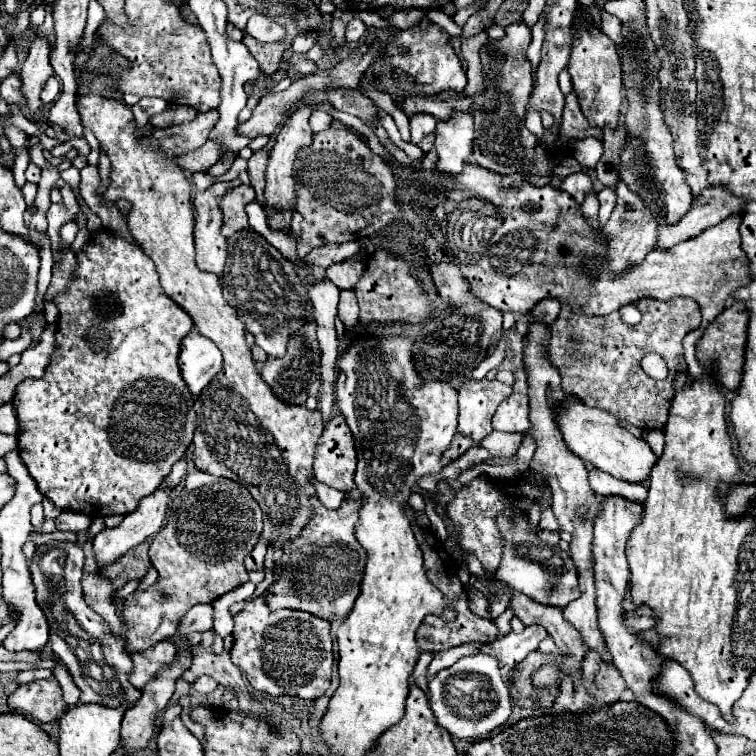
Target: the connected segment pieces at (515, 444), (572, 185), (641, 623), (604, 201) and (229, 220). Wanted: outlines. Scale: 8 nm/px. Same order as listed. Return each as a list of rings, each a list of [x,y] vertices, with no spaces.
[[[491,432],[491,436],[487,436],[487,440],[483,440],[483,448],[487,448],[493,458],[507,458],[511,454],[517,452],[521,444],[521,434],[505,434],[505,432]]]
[[[577,172],[577,174],[567,176],[561,182],[561,190],[569,192],[579,204],[583,204],[585,196],[593,190],[593,180],[591,180],[591,176],[587,172]]]
[[[643,608],[643,616],[641,614],[631,614],[631,630],[649,630],[655,628],[657,620],[655,620],[655,612],[651,612],[651,608]]]
[[[603,188],[601,192],[597,192],[597,200],[599,200],[599,220],[601,224],[605,224],[615,208],[615,192],[611,188]]]
[[[233,190],[223,198],[223,225],[222,234],[225,237],[231,236],[239,228],[247,226],[247,214],[245,214],[245,200],[243,196]]]

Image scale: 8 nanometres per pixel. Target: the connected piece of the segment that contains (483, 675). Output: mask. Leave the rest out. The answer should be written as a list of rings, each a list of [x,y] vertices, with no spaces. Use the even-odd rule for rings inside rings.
[[[473,654],[455,662],[451,668],[441,670],[429,682],[429,706],[437,724],[459,740],[483,740],[511,714],[509,690],[501,678],[501,668],[495,656]]]

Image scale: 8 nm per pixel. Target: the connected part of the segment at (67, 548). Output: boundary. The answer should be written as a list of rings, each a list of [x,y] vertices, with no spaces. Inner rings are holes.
[[[53,542],[35,550],[31,560],[31,578],[37,590],[37,604],[43,608],[49,620],[49,646],[55,656],[67,666],[73,674],[73,682],[81,690],[83,704],[101,704],[109,708],[117,708],[123,702],[127,708],[139,702],[141,692],[131,686],[129,676],[133,668],[131,656],[123,652],[123,640],[115,640],[109,624],[93,612],[83,596],[81,588],[81,568],[83,568],[83,550],[71,542]],[[95,644],[99,652],[95,652]],[[111,678],[111,682],[107,682]]]

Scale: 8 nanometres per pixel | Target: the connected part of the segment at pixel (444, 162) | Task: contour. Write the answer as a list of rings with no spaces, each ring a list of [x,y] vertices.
[[[459,116],[459,120],[447,120],[447,124],[437,122],[435,134],[435,170],[447,174],[461,174],[473,154],[473,118]]]

